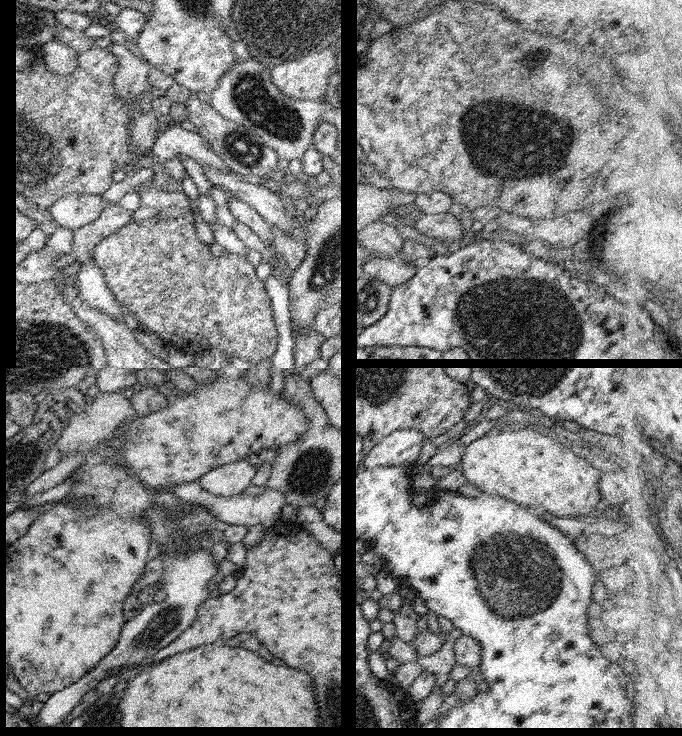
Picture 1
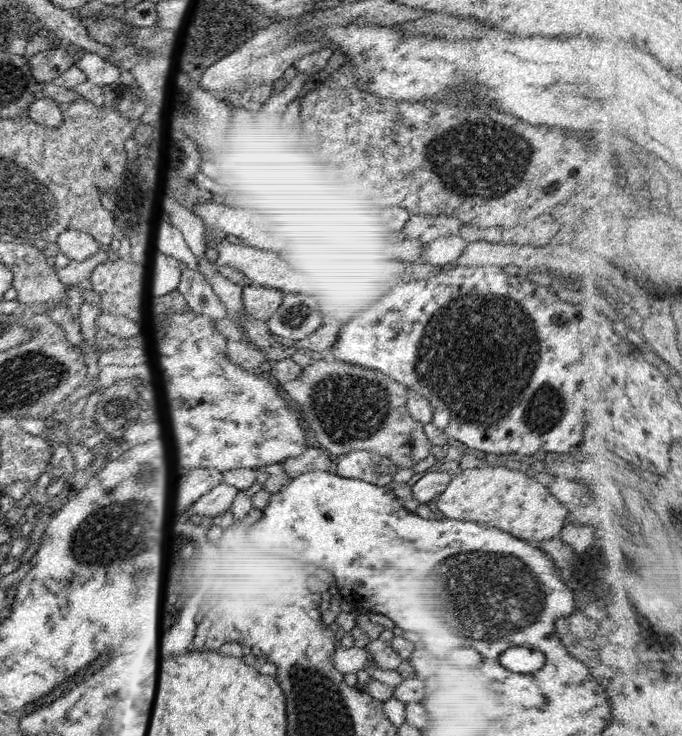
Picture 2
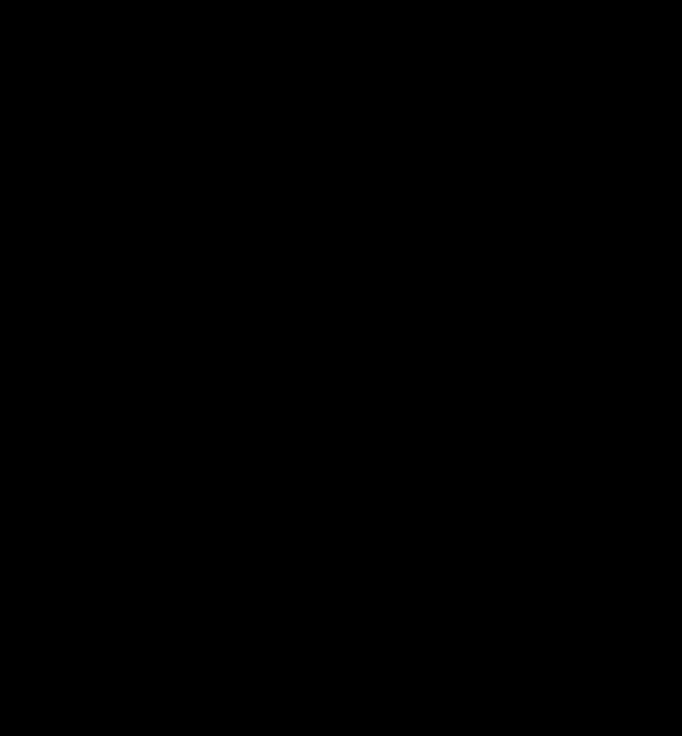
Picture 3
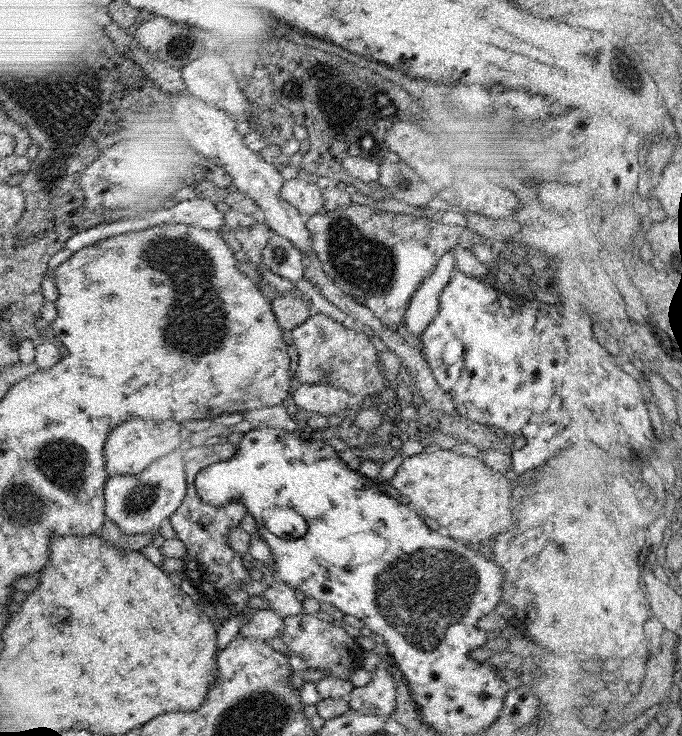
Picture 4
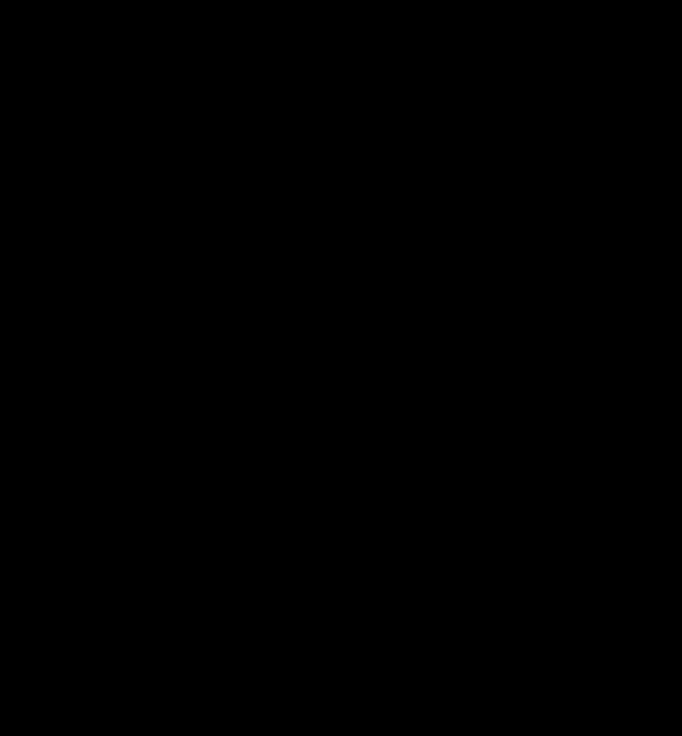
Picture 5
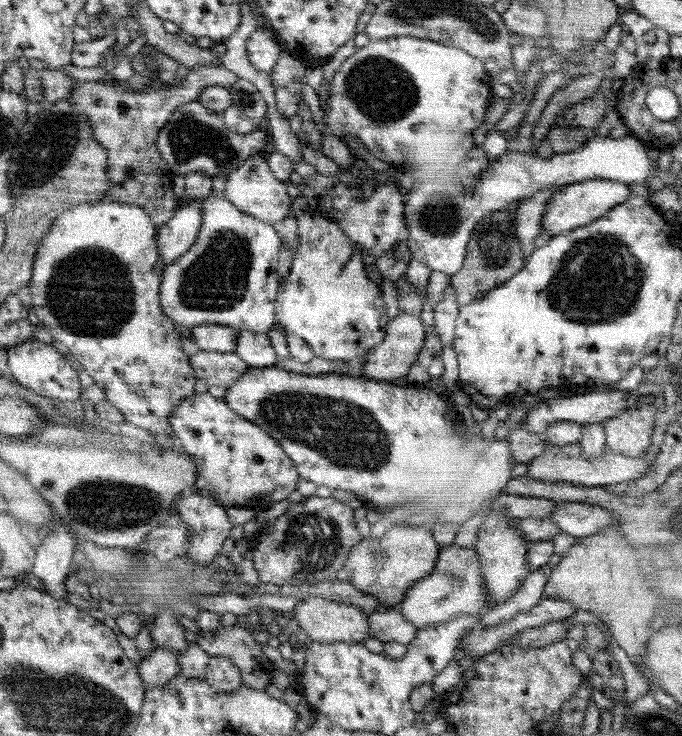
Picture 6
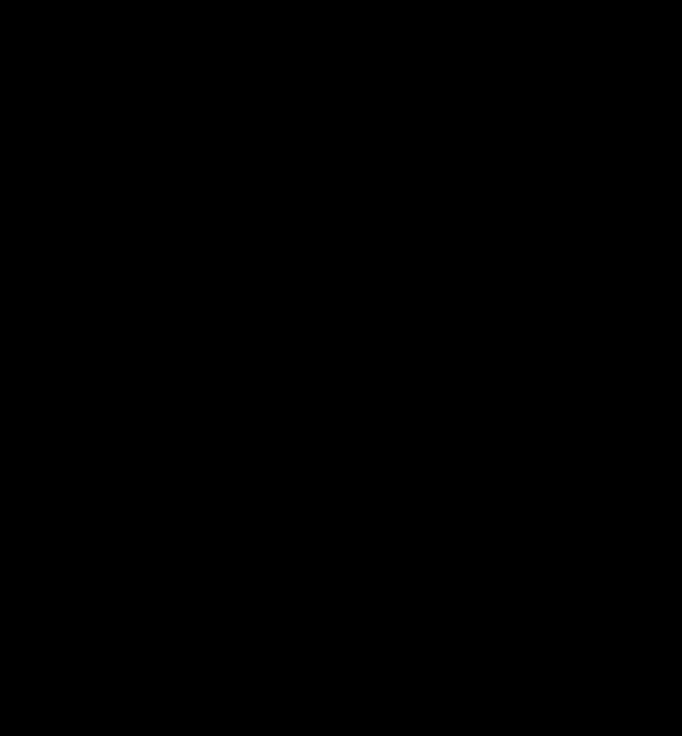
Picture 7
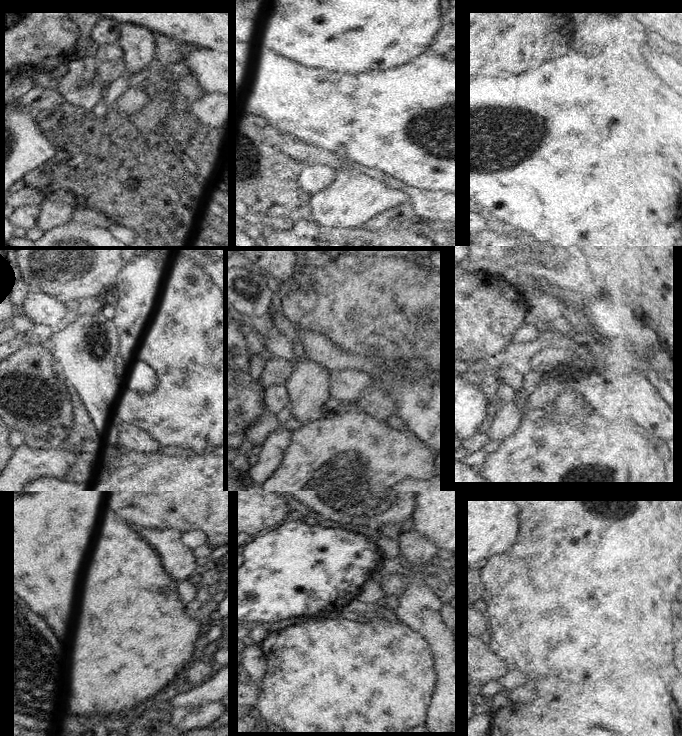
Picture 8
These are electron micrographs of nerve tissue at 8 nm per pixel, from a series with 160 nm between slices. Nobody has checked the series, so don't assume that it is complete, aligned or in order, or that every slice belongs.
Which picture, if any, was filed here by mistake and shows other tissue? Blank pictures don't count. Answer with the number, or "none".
6

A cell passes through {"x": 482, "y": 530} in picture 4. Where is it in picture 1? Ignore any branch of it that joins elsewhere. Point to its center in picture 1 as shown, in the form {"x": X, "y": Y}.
{"x": 543, "y": 476}

